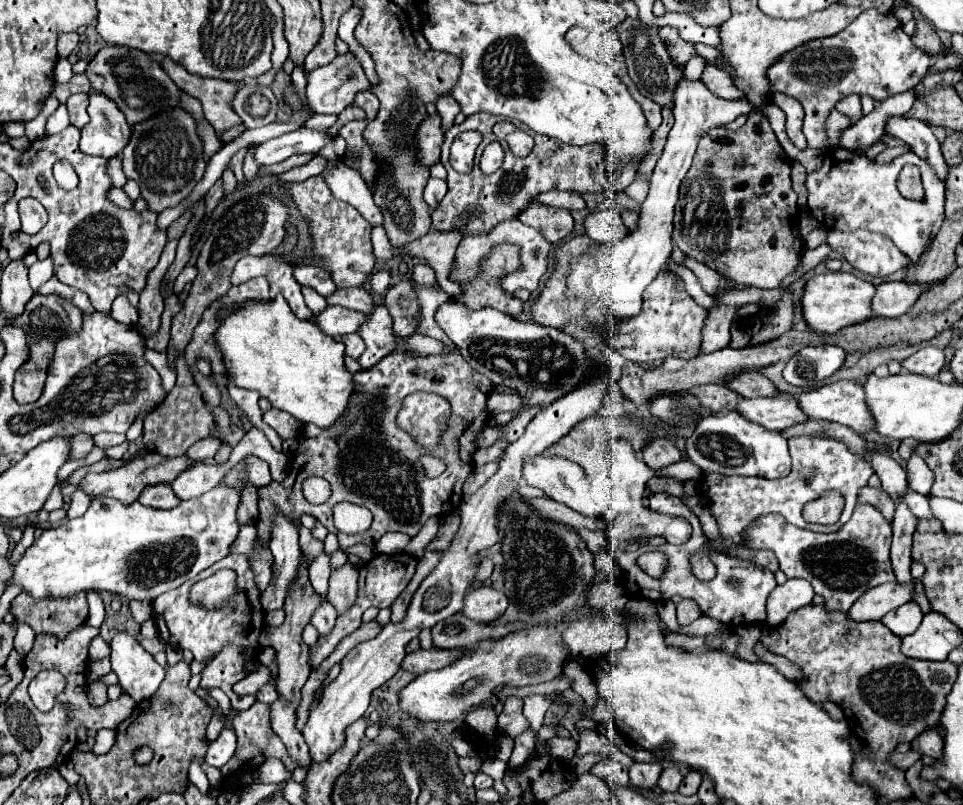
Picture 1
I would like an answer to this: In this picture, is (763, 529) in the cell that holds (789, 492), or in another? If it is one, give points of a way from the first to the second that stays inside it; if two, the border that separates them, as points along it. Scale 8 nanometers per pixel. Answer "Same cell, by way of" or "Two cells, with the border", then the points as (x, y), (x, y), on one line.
Two cells, with the border (743, 546), (743, 543), (746, 542), (746, 538), (743, 537), (743, 531), (747, 527), (751, 527), (764, 514), (781, 514), (789, 523), (811, 531)

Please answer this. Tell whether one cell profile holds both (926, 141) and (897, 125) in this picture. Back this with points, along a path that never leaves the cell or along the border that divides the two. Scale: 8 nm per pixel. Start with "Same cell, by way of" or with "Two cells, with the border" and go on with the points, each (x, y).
Same cell, by way of (918, 133)

